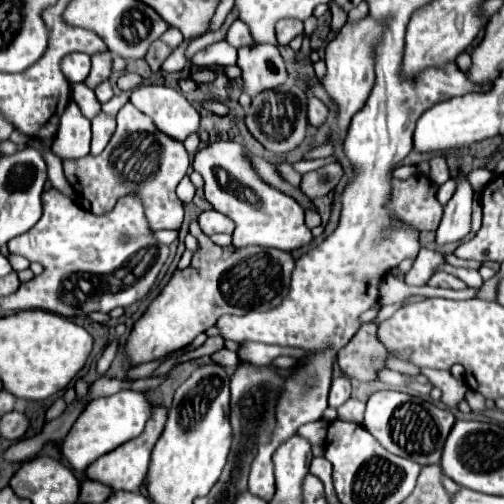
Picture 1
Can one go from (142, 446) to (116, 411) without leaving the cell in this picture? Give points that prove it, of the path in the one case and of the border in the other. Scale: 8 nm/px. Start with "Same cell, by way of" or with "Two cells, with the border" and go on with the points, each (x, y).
Two cells, with the border (85, 471), (98, 458), (105, 456), (108, 452), (113, 452), (118, 446), (141, 436), (146, 424), (149, 423), (150, 418), (153, 416), (155, 406)

